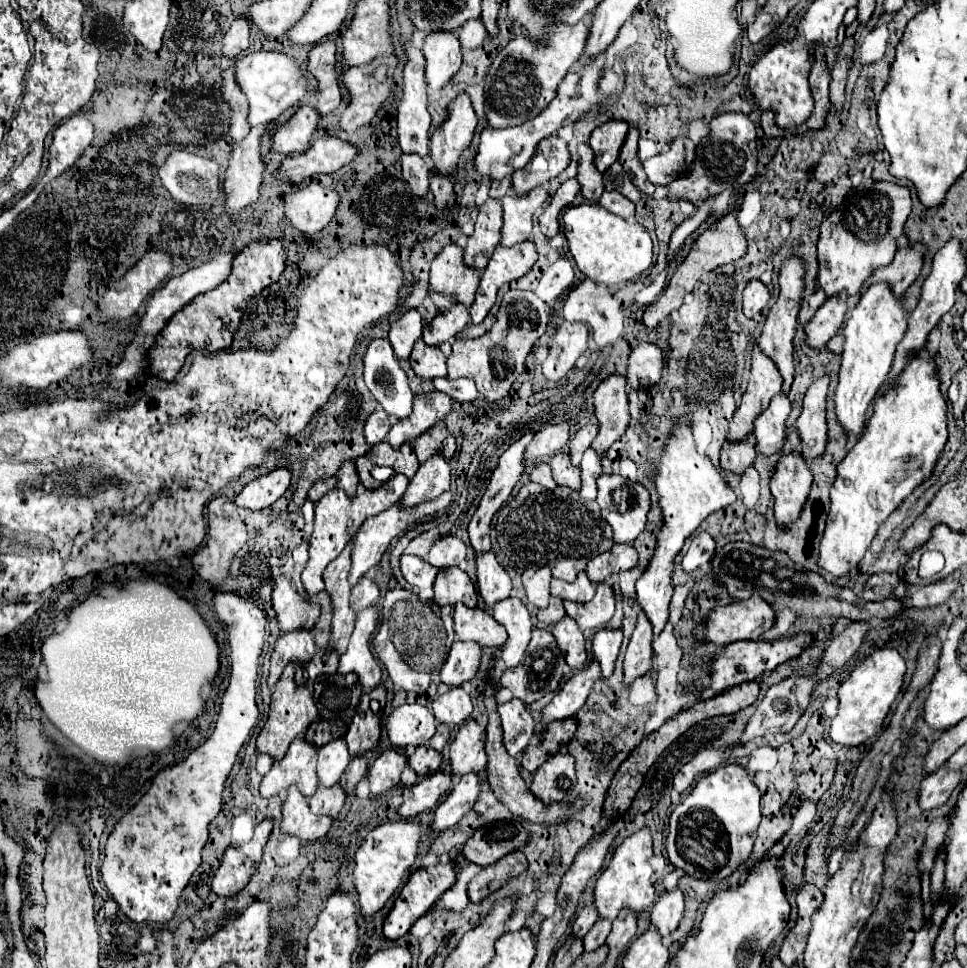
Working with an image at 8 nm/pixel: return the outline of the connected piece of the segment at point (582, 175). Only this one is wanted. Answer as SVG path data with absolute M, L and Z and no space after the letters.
M578 144L578 174L576 180L582 186L582 196L596 204L604 192L602 174L596 170L592 162L592 148L588 144Z

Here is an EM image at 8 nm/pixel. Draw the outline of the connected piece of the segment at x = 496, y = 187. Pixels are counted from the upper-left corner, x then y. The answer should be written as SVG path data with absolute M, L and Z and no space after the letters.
M508 178L494 180L494 182L492 182L492 186L490 186L490 198L502 200L506 192L510 192L510 180L508 180Z

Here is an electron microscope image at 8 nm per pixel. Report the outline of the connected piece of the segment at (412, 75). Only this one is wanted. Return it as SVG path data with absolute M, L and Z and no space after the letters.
M412 42L404 44L404 50L408 54L408 64L404 68L404 88L402 88L402 100L398 104L398 142L404 154L418 154L422 158L428 156L430 150L430 138L428 130L432 126L432 116L428 112L428 96L426 96L426 78L424 78L424 56L422 50L414 48Z

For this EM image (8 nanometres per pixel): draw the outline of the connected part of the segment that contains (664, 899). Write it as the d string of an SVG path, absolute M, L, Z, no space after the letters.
M680 888L664 892L652 908L652 922L662 936L672 934L684 916L684 894Z

